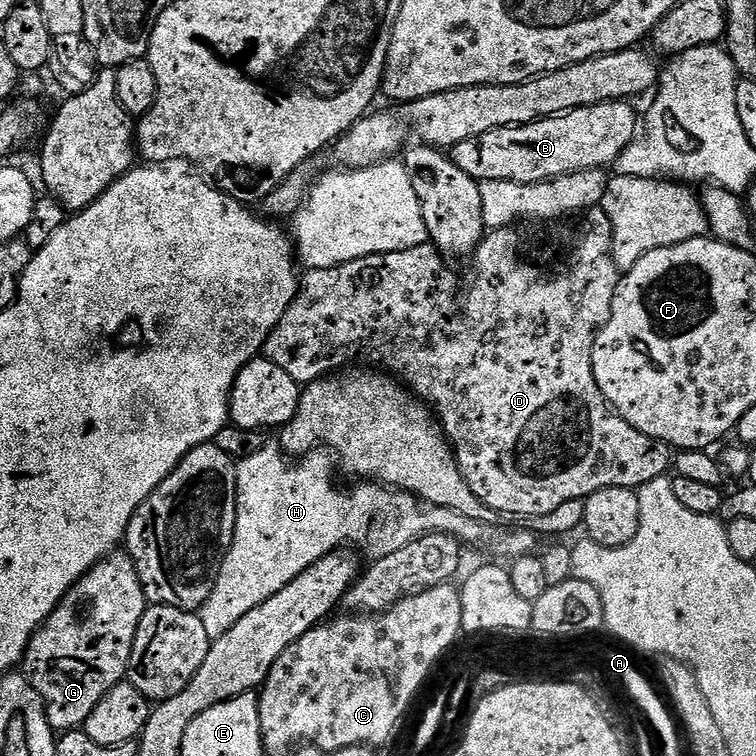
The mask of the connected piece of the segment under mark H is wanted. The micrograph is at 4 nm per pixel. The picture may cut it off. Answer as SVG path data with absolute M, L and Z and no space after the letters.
M265 446L237 463L234 538L210 598L198 609L211 640L226 634L242 614L250 614L266 598L274 598L282 586L290 586L302 570L347 545L347 540L366 535L371 528L368 544L376 558L394 554L394 550L402 550L402 546L410 546L423 536L445 531L445 509L425 504L409 493L397 491L396 500L391 500L383 487L364 486L368 488L347 496L336 485L332 464L334 468L333 457L324 450L307 452L295 460L276 446Z

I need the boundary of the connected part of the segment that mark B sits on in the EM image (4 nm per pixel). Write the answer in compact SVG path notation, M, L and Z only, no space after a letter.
M607 100L585 108L575 108L558 116L547 116L535 124L517 124L514 128L495 128L486 134L478 134L466 142L458 142L450 149L450 157L459 170L464 170L476 181L497 180L519 184L541 184L557 180L560 176L574 174L591 168L607 169L615 165L616 159L637 139L638 116L631 103L622 100Z

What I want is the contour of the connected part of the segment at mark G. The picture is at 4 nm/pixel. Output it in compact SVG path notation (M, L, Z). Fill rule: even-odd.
M109 554L64 595L46 623L33 634L24 651L22 668L28 683L44 700L49 726L56 734L83 729L94 706L127 677L134 638L149 604L132 557Z

